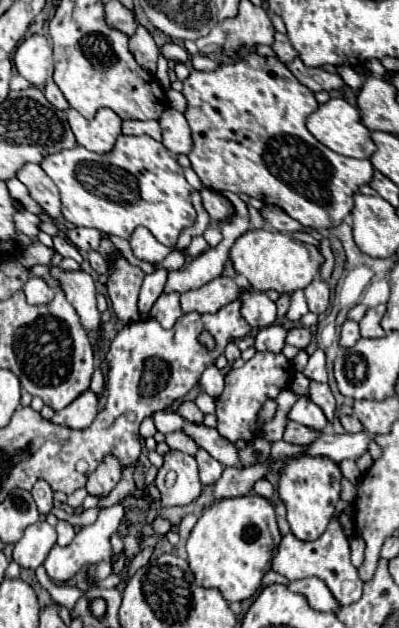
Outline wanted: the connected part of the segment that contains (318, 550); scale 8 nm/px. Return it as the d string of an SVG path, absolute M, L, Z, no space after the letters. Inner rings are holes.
M338 518L330 520L326 532L314 542L302 542L298 538L294 538L294 534L286 534L272 560L272 570L286 576L288 580L300 578L300 572L306 572L306 576L316 576L316 578L324 580L340 606L348 606L348 604L360 600L360 596L362 596L362 580L358 578L356 566L352 566L352 562L350 562L348 538L342 532Z

